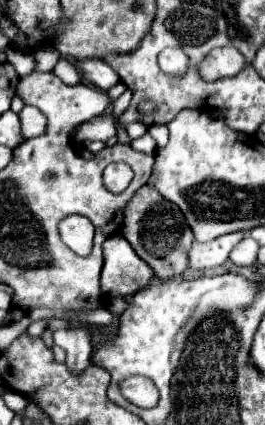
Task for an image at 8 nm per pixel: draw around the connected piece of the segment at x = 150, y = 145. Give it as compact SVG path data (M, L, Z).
M144 134L142 138L132 140L132 146L136 146L138 152L146 152L146 154L154 154L156 152L156 142L150 134Z

